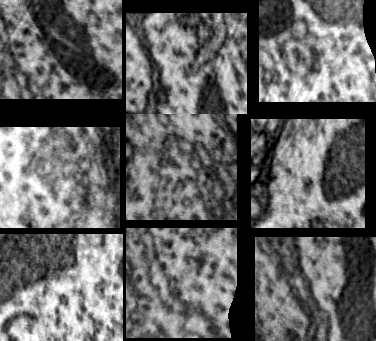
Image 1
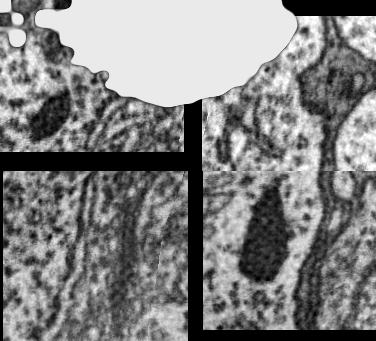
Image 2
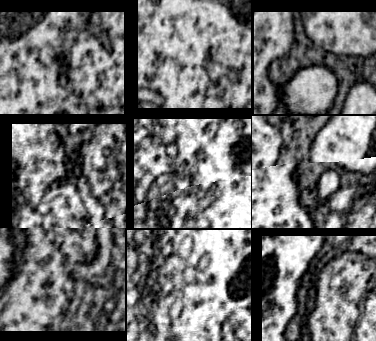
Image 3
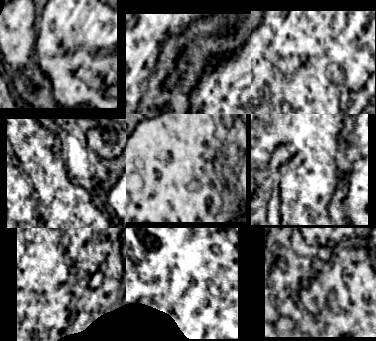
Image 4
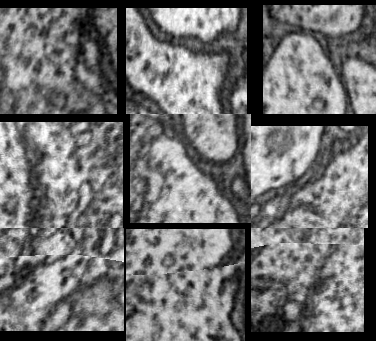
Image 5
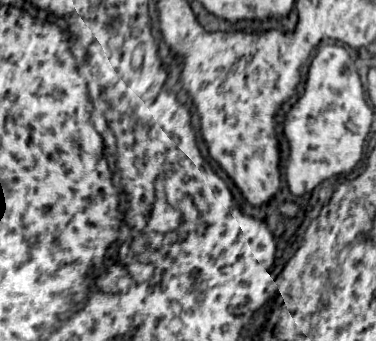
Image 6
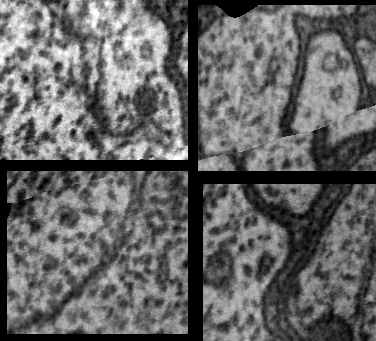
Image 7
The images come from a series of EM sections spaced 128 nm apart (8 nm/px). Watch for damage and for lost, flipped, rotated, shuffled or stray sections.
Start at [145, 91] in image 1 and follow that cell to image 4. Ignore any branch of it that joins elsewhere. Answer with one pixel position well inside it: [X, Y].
[14, 24]

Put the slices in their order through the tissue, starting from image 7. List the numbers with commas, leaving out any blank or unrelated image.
7, 6, 5, 4, 3, 2, 1

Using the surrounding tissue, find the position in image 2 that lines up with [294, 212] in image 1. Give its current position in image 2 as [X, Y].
[308, 83]

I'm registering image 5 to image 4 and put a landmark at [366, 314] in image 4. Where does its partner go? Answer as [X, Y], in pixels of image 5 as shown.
[8, 323]

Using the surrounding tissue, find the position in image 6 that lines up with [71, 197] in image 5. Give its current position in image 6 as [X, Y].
[133, 215]

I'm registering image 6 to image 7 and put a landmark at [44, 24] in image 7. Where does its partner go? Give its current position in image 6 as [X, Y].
[85, 53]

